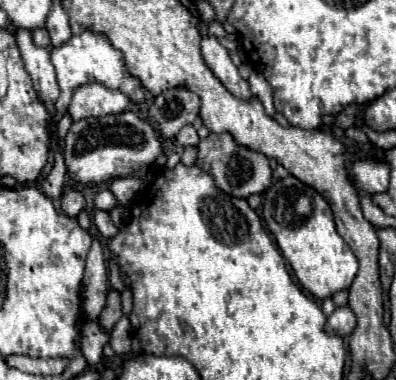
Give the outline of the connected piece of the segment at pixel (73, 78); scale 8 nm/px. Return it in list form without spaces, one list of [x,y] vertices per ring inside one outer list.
[[[84,30],[82,34],[72,36],[60,48],[52,48],[50,50],[50,58],[52,58],[52,64],[56,68],[58,86],[60,86],[60,98],[56,102],[58,118],[62,118],[62,114],[66,112],[76,86],[84,86],[84,84],[90,84],[94,80],[100,82],[100,84],[104,84],[108,90],[120,90],[120,92],[124,92],[132,102],[144,102],[146,100],[146,90],[144,90],[142,82],[128,72],[126,62],[124,62],[124,54],[110,44],[110,40],[108,40],[106,34]]]

